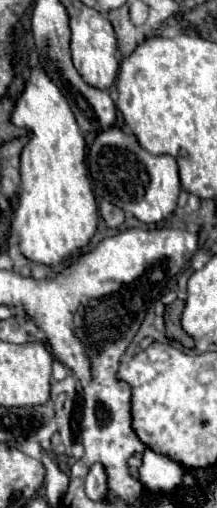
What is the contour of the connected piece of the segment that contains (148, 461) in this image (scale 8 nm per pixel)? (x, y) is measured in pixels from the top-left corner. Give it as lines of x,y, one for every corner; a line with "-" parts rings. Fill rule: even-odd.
145,448
143,464
139,468
139,482
149,492
171,492
181,484
185,476
183,466
179,462
171,462
171,458

